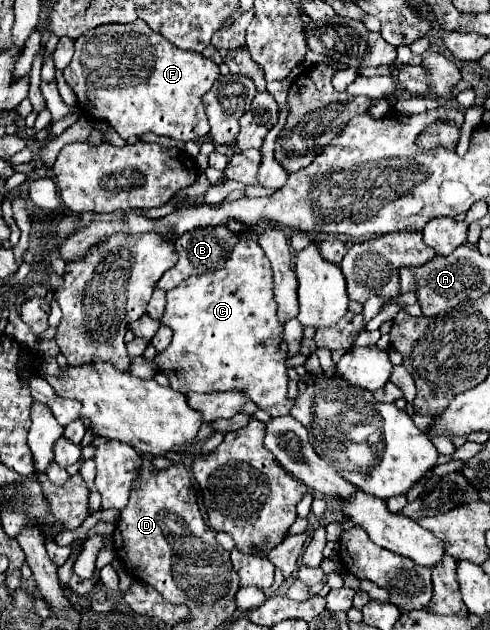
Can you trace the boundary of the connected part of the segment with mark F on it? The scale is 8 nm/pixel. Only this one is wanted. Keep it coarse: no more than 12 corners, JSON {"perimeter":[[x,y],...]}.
{"perimeter":[[146,22],[98,26],[62,72],[126,140],[200,140],[220,76]]}

